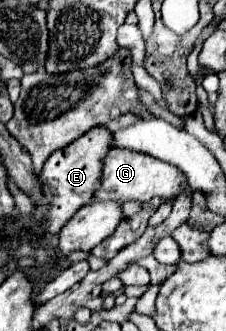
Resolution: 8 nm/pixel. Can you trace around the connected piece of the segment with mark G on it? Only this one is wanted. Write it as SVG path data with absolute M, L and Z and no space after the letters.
M112 149L108 151L104 159L104 169L100 175L100 187L96 189L94 199L96 201L116 201L116 203L126 203L126 201L138 201L146 203L152 197L170 197L180 191L180 183L186 179L186 175L160 159L154 159L150 155L142 155L136 151L126 151L126 149Z

